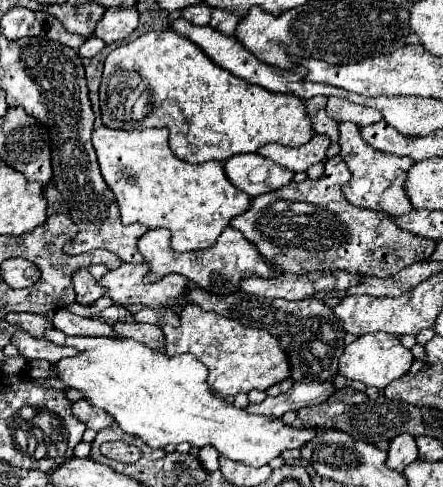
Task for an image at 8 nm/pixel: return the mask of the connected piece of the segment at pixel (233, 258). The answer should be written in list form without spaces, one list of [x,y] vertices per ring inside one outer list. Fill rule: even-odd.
[[[226,227],[218,237],[216,245],[208,247],[206,251],[188,251],[188,253],[176,253],[170,249],[170,233],[166,229],[150,229],[138,239],[138,251],[150,269],[148,275],[144,277],[146,283],[154,283],[154,279],[160,279],[162,275],[168,273],[180,273],[206,291],[212,291],[216,295],[230,295],[236,293],[238,281],[242,277],[272,277],[272,269],[262,261],[254,245],[232,227]]]

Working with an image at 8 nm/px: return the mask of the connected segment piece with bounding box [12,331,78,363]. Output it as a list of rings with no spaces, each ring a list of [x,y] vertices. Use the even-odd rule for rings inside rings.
[[[16,331],[12,335],[12,343],[18,347],[20,355],[26,357],[26,359],[44,359],[44,361],[50,361],[50,363],[56,363],[58,359],[64,359],[64,357],[74,357],[74,347],[62,347],[62,345],[56,345],[56,343],[50,343],[46,339],[36,339],[32,335],[28,335],[26,331]]]

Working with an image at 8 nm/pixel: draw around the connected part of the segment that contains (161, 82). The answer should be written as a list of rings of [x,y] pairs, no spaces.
[[[148,31],[138,39],[116,47],[104,61],[100,85],[102,121],[112,129],[148,129],[168,127],[172,153],[186,163],[206,163],[210,159],[224,161],[236,153],[256,153],[266,143],[304,145],[312,135],[310,115],[300,97],[272,93],[258,85],[250,85],[212,63],[200,47],[174,31]]]

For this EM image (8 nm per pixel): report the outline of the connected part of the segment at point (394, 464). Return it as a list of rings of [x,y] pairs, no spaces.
[[[402,433],[390,441],[388,459],[386,459],[388,469],[404,471],[404,467],[414,463],[416,459],[418,459],[418,449],[416,449],[416,441],[412,435]]]

